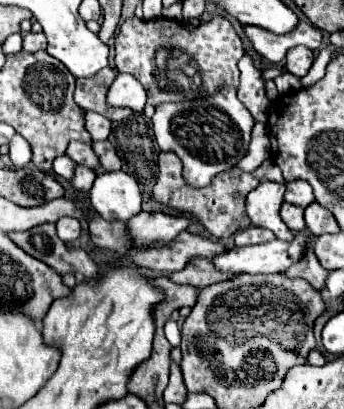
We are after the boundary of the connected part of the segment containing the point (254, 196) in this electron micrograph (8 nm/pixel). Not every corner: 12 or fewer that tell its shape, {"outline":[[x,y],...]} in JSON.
{"outline":[[265,182],[249,192],[247,216],[291,242],[283,224],[283,182]]}

